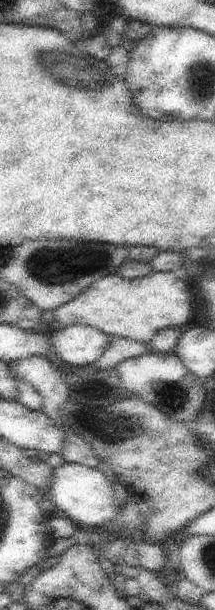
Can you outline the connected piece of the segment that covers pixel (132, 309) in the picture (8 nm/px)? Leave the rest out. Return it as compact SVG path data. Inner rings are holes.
M115 272L94 281L75 299L56 309L51 329L61 329L73 324L85 324L100 329L110 337L131 338L150 343L153 336L162 329L181 328L191 324L191 300L194 294L189 281L181 273L151 272L151 275L142 278L129 279L119 275L119 272Z

